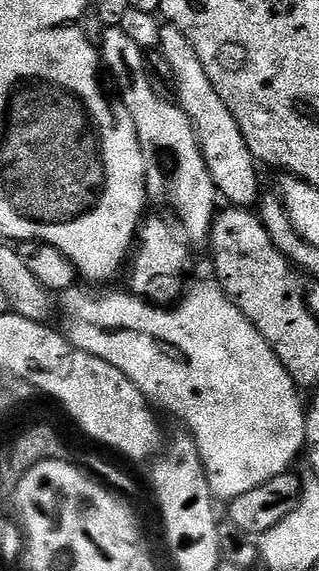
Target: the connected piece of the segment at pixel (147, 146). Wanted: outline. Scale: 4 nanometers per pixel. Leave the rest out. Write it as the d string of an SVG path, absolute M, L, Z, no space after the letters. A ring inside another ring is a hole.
M110 27L103 32L100 46L100 61L110 68L114 81L118 84L118 93L122 96L121 108L132 119L136 127L136 135L140 139L142 152L146 154L146 192L151 198L159 197L162 201L170 201L178 221L182 224L181 232L185 240L205 242L210 236L214 218L220 209L218 188L212 183L212 175L208 175L208 167L204 163L202 148L194 134L194 124L178 104L160 99L156 91L148 83L146 74L146 53L120 27ZM157 153L170 153L174 160L174 170L170 177L160 162L154 161Z

